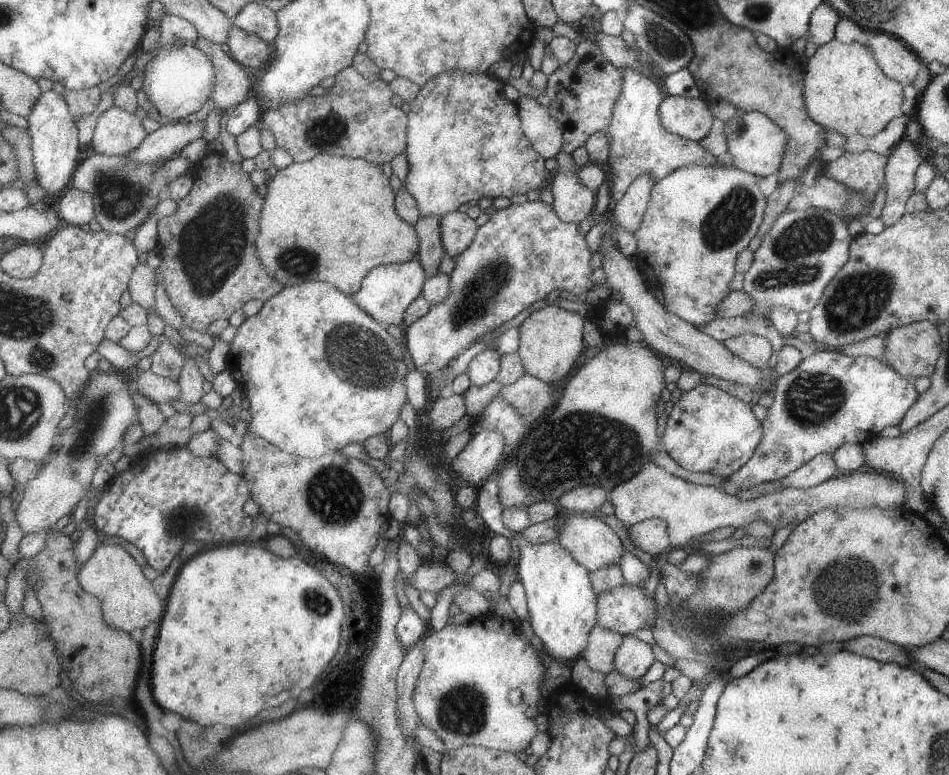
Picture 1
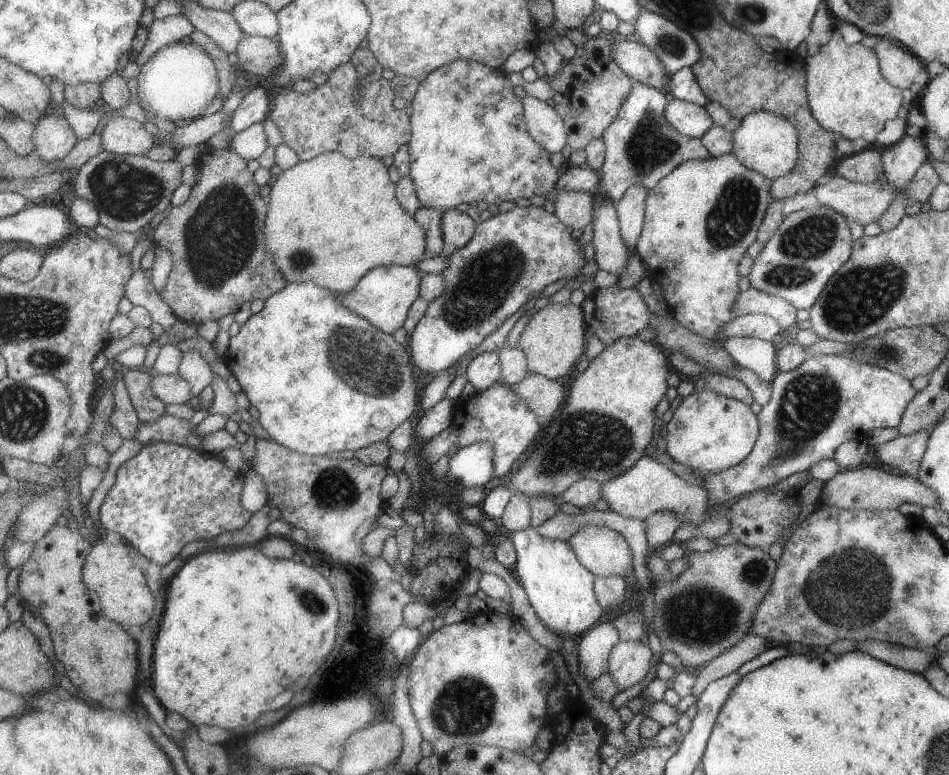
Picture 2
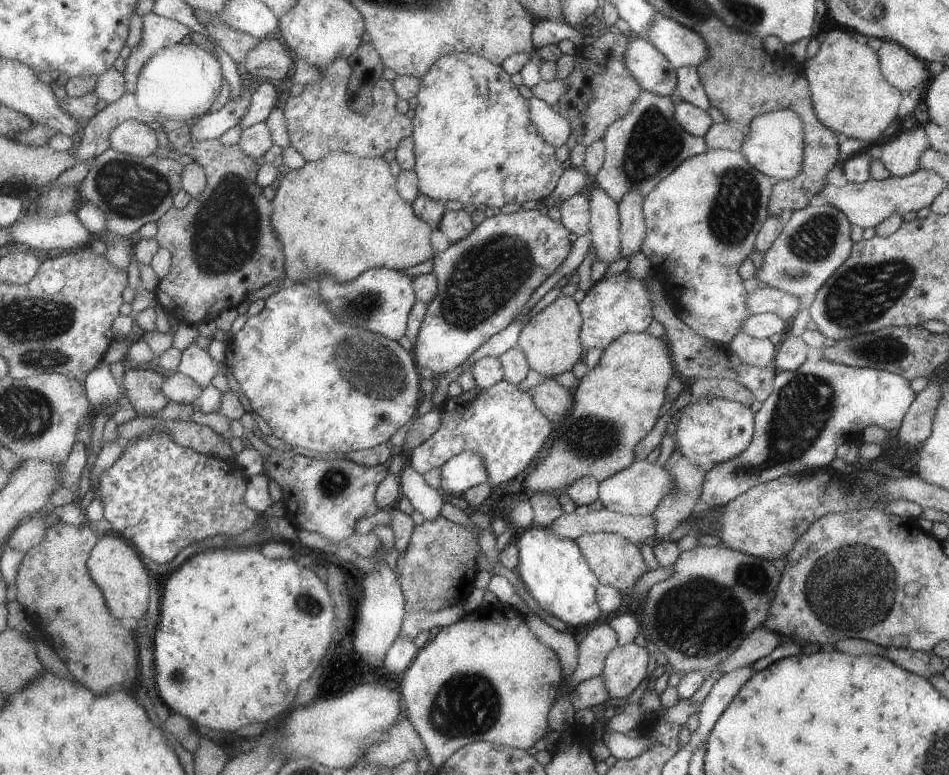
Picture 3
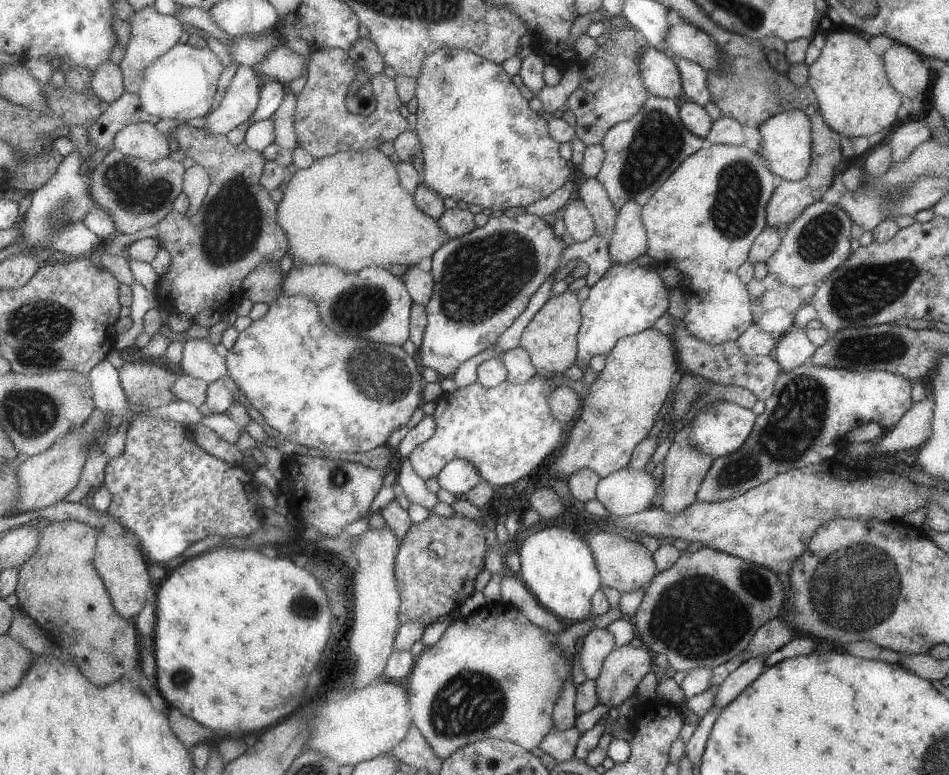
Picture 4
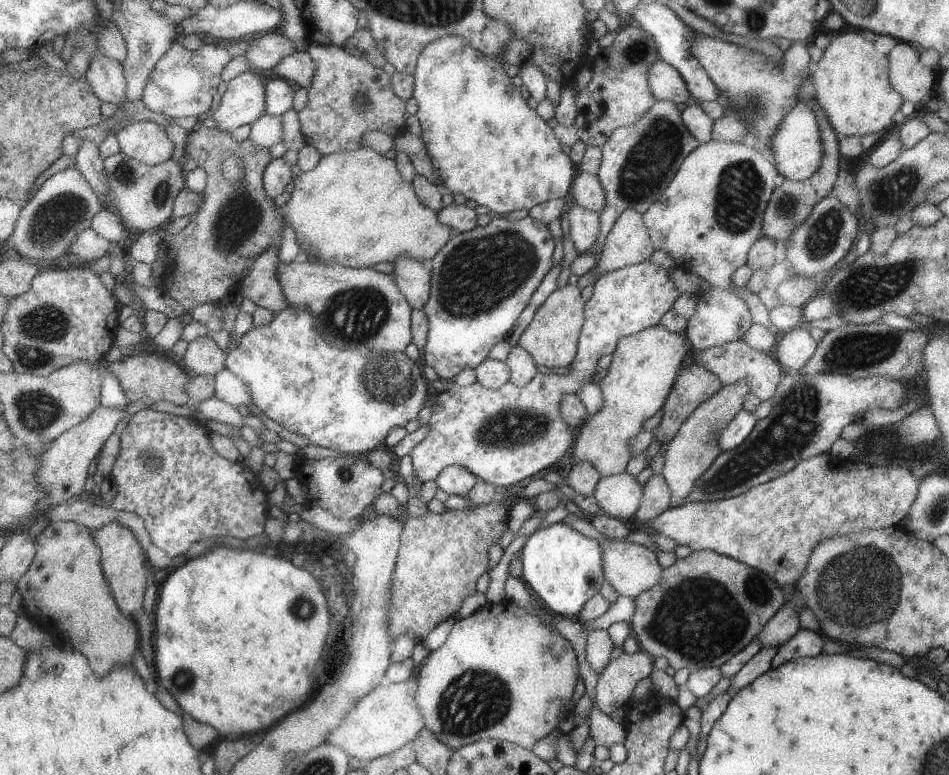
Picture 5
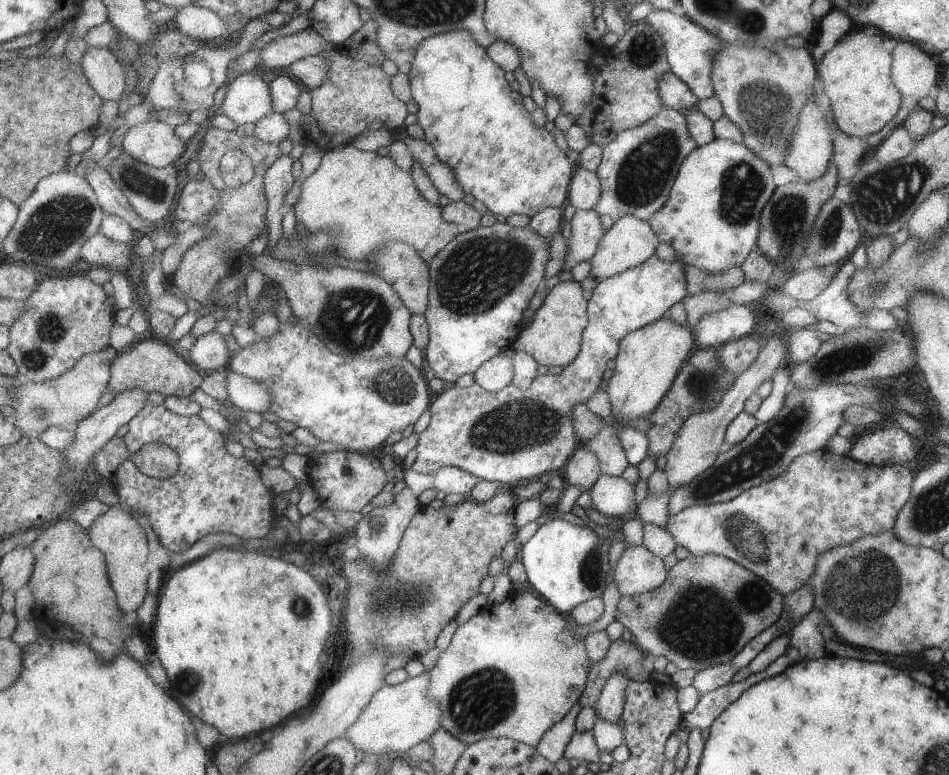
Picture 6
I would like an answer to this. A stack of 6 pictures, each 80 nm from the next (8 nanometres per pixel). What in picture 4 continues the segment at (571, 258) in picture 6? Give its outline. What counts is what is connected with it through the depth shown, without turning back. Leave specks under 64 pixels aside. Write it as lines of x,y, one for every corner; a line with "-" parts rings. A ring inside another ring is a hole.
581,199
564,204
562,220
566,234
575,243
582,243
596,234
594,218

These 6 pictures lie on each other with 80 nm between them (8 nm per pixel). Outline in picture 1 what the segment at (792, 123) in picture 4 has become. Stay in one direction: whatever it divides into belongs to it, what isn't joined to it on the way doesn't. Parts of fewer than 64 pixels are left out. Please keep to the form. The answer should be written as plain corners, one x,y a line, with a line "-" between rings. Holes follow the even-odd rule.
757,111
735,112
733,117
724,122
722,133
727,145
725,159
737,168
754,174
757,178
777,172
781,166
782,156
786,153
786,146
791,141
782,127
766,114

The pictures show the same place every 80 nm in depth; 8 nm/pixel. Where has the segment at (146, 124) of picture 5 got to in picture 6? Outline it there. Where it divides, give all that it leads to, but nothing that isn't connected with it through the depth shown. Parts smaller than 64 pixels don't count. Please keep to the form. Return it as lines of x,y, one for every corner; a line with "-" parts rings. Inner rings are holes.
147,121
130,128
124,146
133,160
160,169
175,164
185,150
186,141
175,134
175,127
163,121

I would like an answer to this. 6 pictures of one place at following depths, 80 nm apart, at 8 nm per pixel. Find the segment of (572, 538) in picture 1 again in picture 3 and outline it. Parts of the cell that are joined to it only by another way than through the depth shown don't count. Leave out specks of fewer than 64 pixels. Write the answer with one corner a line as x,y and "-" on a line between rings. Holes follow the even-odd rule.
603,531
583,533
574,541
578,543
585,555
590,569
597,575
599,585
609,585
618,591
625,590
625,588
631,588
643,573
649,571
643,562
642,551
639,550
639,547
620,534

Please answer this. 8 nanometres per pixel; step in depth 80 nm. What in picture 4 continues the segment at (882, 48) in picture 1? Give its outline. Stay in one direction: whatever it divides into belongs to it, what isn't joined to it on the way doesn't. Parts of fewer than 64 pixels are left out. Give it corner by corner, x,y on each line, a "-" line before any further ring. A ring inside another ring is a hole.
894,42
881,57
890,85
899,94
912,99
927,90
929,72
923,68
923,64
919,68
919,56
911,50
911,47

